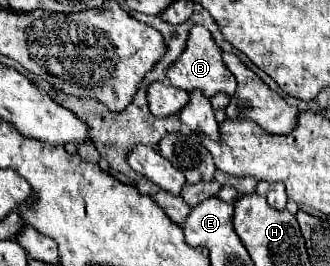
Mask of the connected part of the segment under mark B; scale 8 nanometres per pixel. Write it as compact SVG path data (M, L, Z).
M193 25L189 31L189 39L187 39L187 47L185 47L183 55L175 61L173 67L167 69L167 79L171 81L173 87L179 87L187 93L199 89L205 93L205 97L213 97L217 93L233 95L235 87L237 87L235 77L229 73L229 69L225 69L225 63L221 61L221 57L223 57L223 49L217 47L211 33L201 25Z

